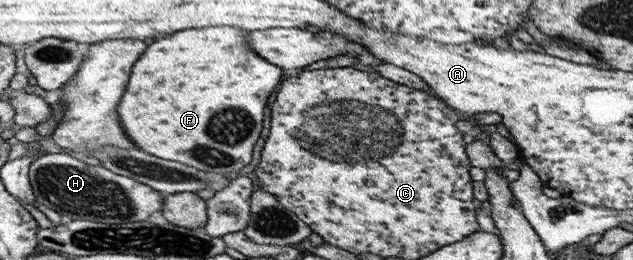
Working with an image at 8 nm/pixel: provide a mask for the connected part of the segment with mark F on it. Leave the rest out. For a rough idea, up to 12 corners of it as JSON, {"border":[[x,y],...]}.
{"border":[[248,31],[146,46],[116,106],[138,150],[250,162],[282,69]]}

